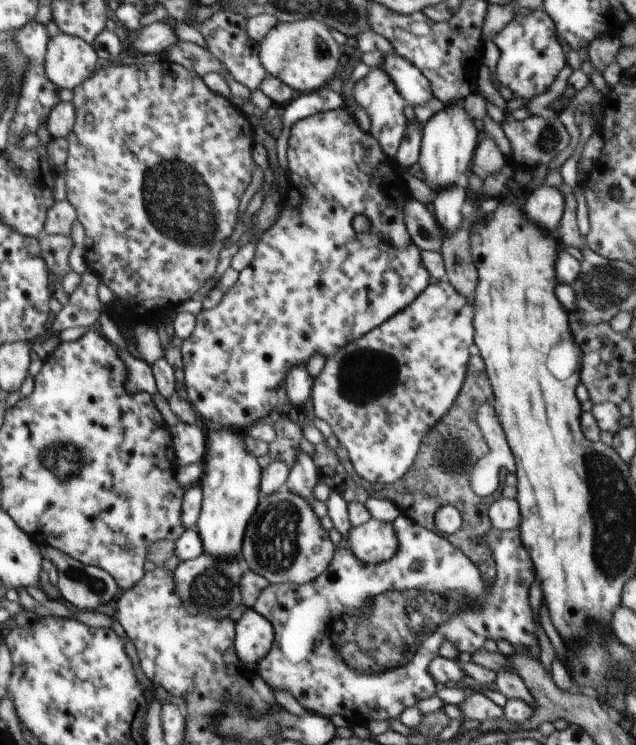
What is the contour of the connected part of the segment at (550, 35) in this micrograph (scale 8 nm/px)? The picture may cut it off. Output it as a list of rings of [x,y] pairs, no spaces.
[[[541,7],[530,14],[516,15],[496,36],[494,44],[498,47],[500,58],[496,66],[496,80],[516,98],[530,100],[546,92],[567,65],[564,48],[558,42],[557,30],[548,13]]]

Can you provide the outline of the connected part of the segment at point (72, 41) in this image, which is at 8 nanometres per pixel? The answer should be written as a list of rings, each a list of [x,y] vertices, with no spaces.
[[[60,33],[48,42],[44,72],[60,89],[80,86],[97,71],[97,64],[94,47],[80,37]]]

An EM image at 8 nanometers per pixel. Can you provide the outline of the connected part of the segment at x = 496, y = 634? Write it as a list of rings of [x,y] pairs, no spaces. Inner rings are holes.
[[[402,514],[392,526],[398,536],[398,550],[392,560],[365,563],[358,560],[352,550],[342,543],[337,546],[330,566],[318,578],[302,586],[292,583],[269,584],[253,606],[274,628],[274,644],[270,652],[259,660],[254,675],[260,675],[271,689],[290,692],[307,711],[329,719],[340,715],[352,728],[367,726],[372,720],[399,718],[406,708],[436,696],[436,682],[430,676],[428,666],[438,656],[438,648],[444,643],[450,642],[459,652],[472,654],[480,650],[487,640],[504,640],[512,644],[518,654],[540,658],[540,646],[534,628],[536,616],[528,602],[535,578],[534,566],[520,540],[520,528],[501,531],[491,526],[484,534],[484,542],[496,562],[494,584],[490,594],[484,594],[486,584],[478,566],[458,546],[452,546],[446,537],[417,525],[412,518]]]

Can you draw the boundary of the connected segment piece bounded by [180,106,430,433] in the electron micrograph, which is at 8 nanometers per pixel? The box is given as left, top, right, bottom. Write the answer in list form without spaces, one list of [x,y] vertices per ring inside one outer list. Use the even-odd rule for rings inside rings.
[[[346,106],[342,108],[338,108],[338,110],[329,110],[328,112],[320,112],[320,114],[313,114],[312,116],[307,116],[306,118],[301,118],[294,124],[291,130],[290,138],[288,140],[288,149],[287,149],[287,160],[288,160],[288,172],[287,172],[287,180],[289,183],[289,187],[287,188],[287,193],[283,195],[283,208],[280,214],[276,218],[276,222],[270,228],[265,230],[261,233],[260,238],[257,240],[255,254],[249,267],[244,268],[242,271],[239,272],[238,280],[235,284],[227,288],[225,290],[224,296],[220,301],[218,306],[214,306],[214,308],[210,309],[202,309],[196,316],[197,318],[197,327],[194,328],[192,334],[188,338],[183,339],[183,344],[181,346],[181,354],[184,360],[184,386],[186,386],[186,392],[189,396],[189,402],[194,404],[194,408],[202,414],[207,420],[216,422],[220,424],[224,428],[238,430],[239,432],[245,433],[247,429],[249,429],[253,424],[256,424],[258,421],[262,420],[272,420],[276,417],[275,407],[270,402],[270,395],[274,394],[280,388],[281,384],[284,384],[284,380],[286,380],[286,376],[288,376],[288,372],[292,372],[292,368],[296,368],[298,364],[304,364],[307,366],[308,360],[312,358],[312,356],[316,356],[316,354],[322,354],[324,358],[330,358],[330,356],[334,356],[336,354],[336,350],[338,348],[344,348],[345,344],[350,344],[353,340],[364,336],[364,334],[368,334],[370,330],[374,330],[374,328],[378,328],[381,324],[384,324],[386,320],[390,320],[394,314],[397,312],[402,312],[404,308],[410,306],[422,292],[424,289],[430,284],[430,274],[424,267],[424,263],[422,263],[421,250],[412,242],[412,238],[410,232],[408,232],[408,228],[406,228],[406,222],[404,222],[404,206],[406,206],[406,202],[410,202],[413,199],[412,192],[408,192],[408,190],[403,190],[396,188],[398,184],[402,184],[400,181],[397,183],[393,180],[393,177],[390,172],[391,167],[391,159],[384,154],[383,148],[380,146],[380,142],[372,136],[369,132],[363,131],[355,122],[352,115],[349,113],[349,110]],[[356,215],[364,215],[367,217],[368,221],[370,222],[370,229],[366,232],[356,232],[352,226],[352,220]]]

